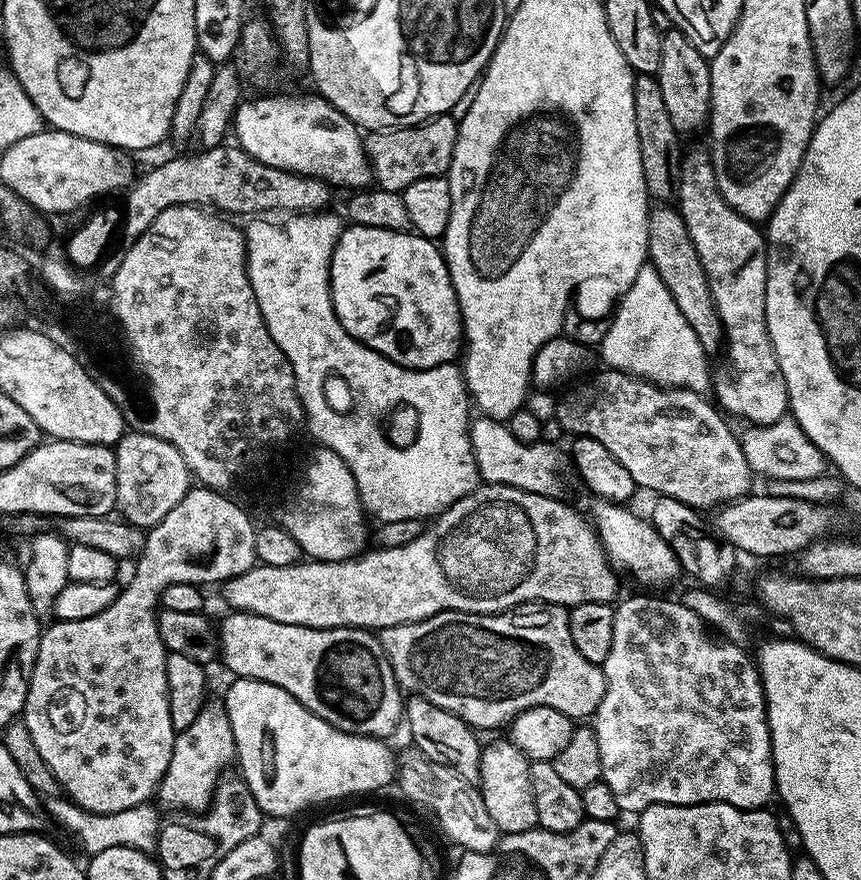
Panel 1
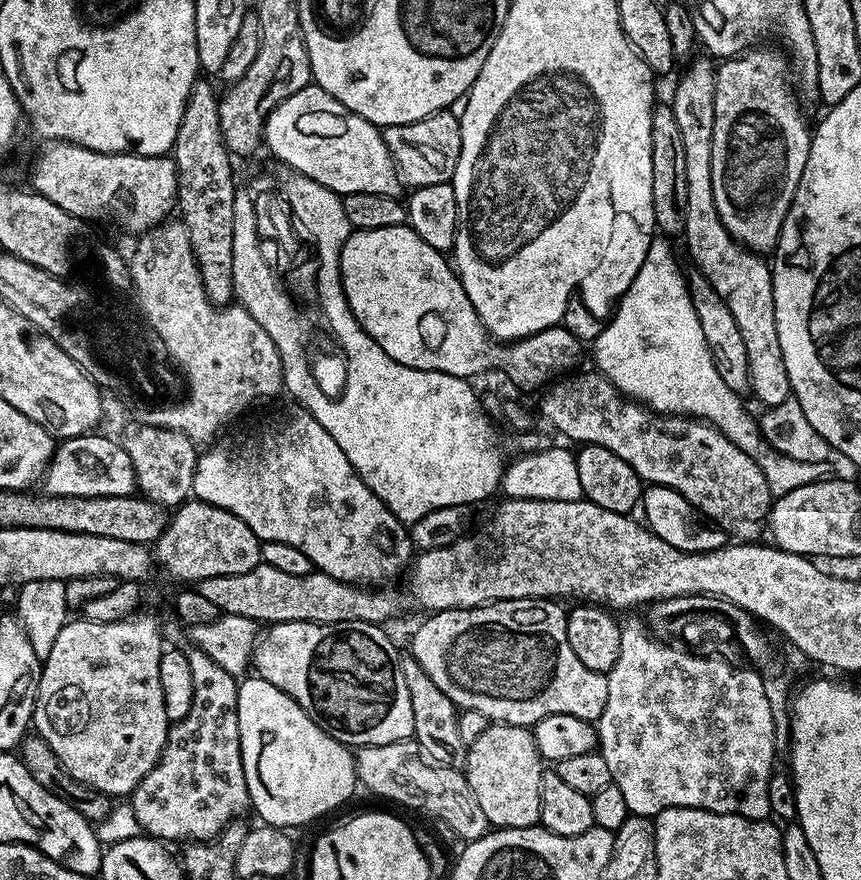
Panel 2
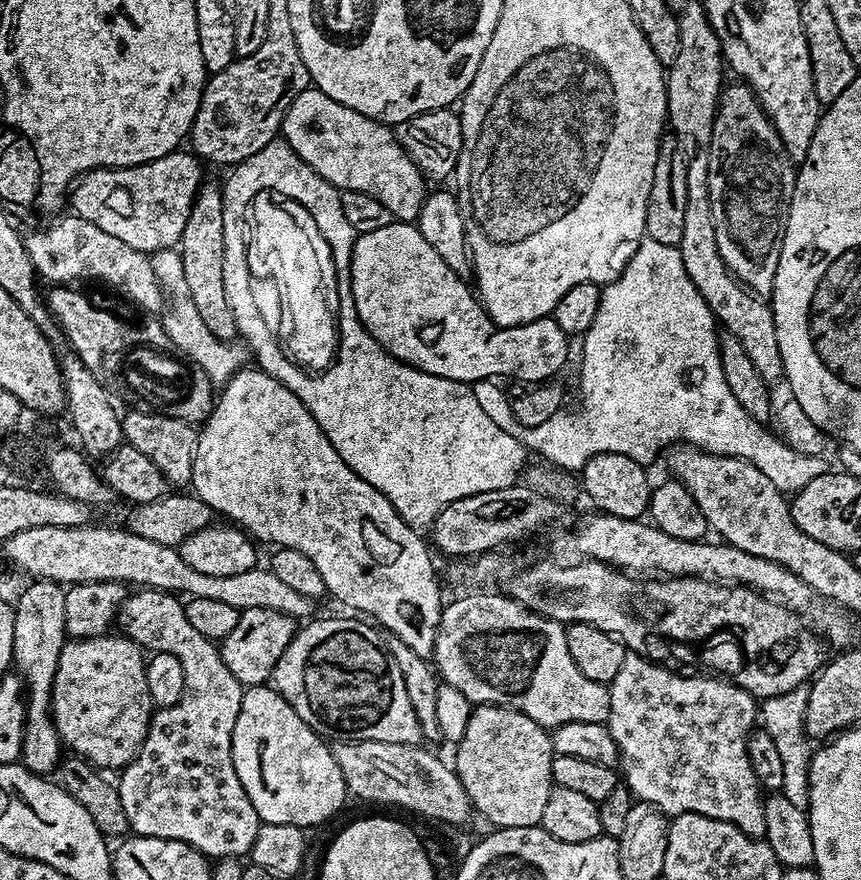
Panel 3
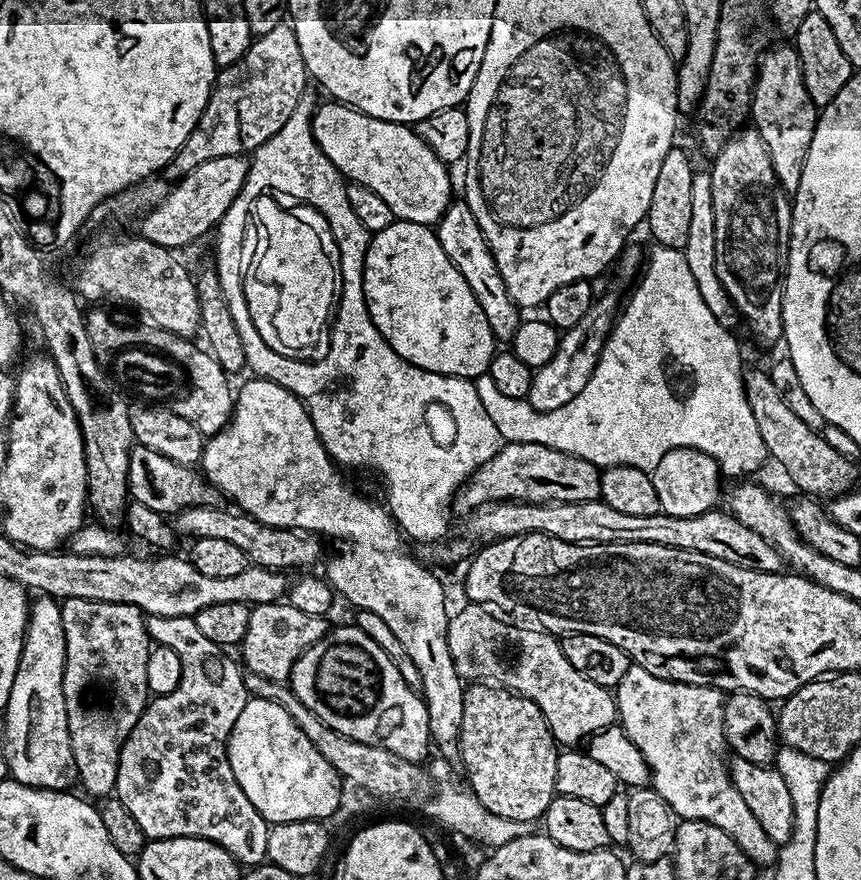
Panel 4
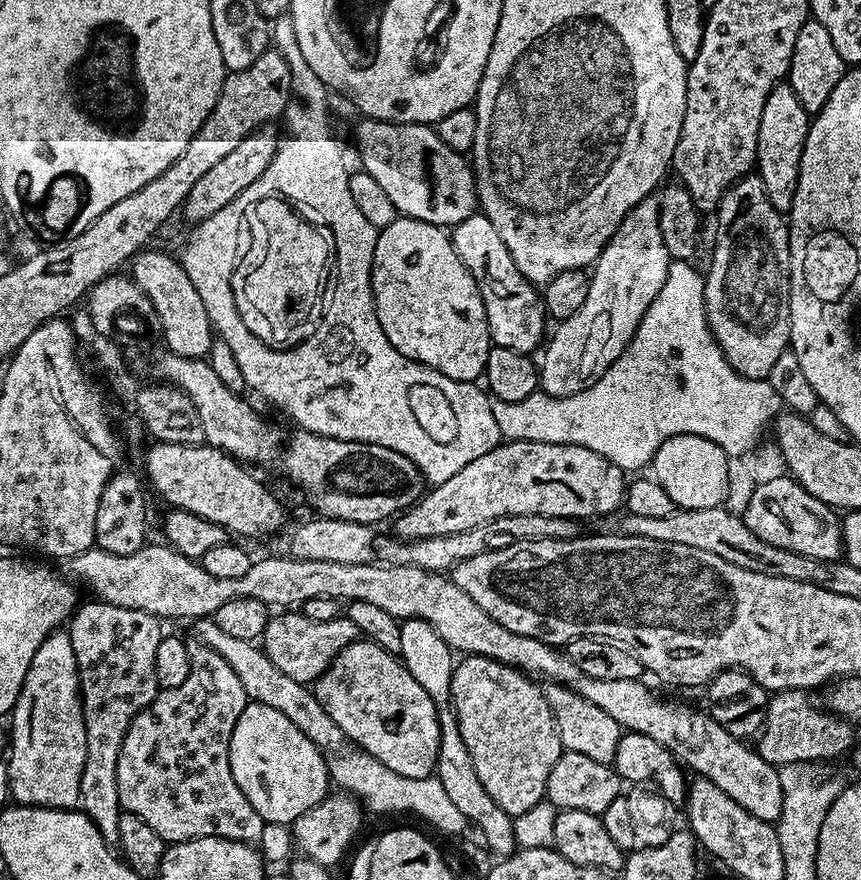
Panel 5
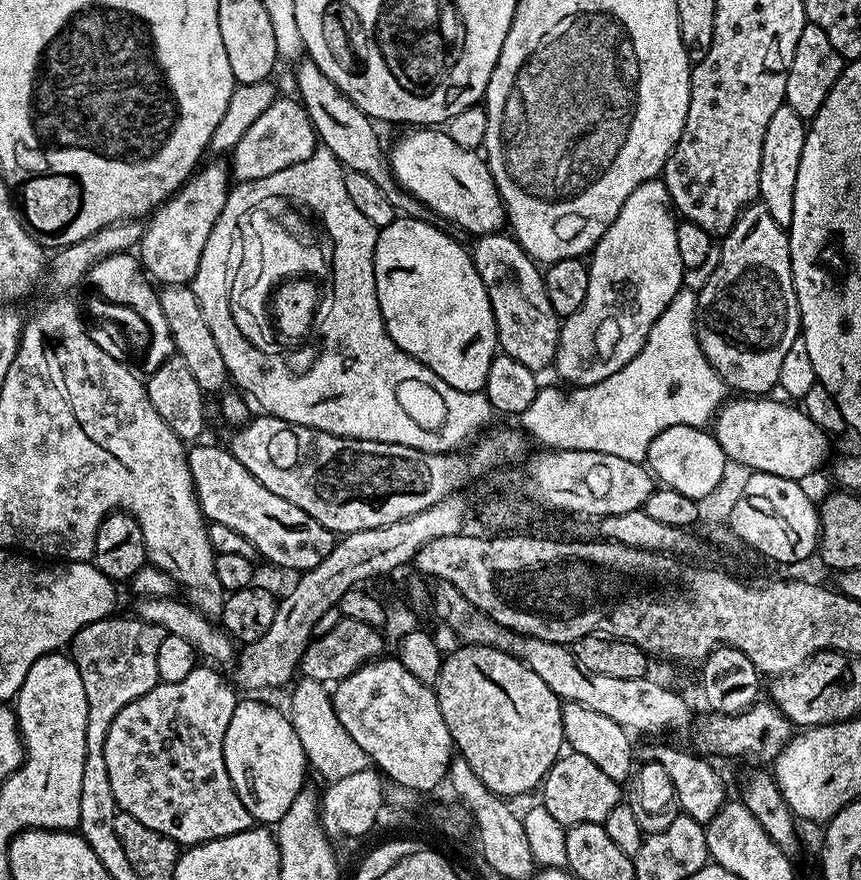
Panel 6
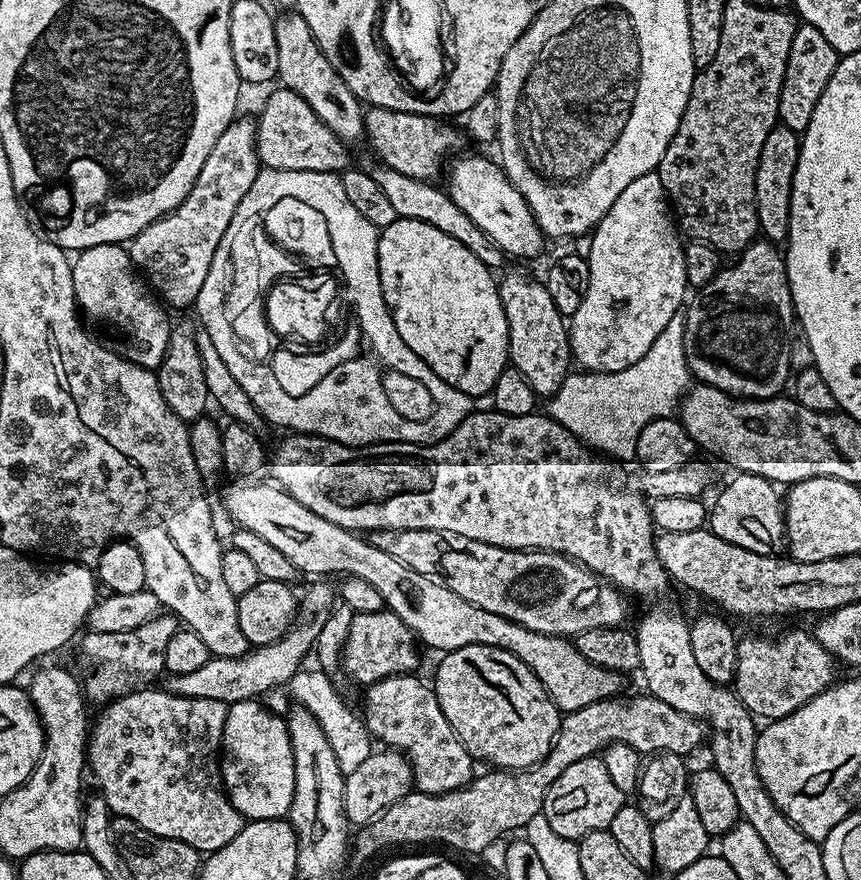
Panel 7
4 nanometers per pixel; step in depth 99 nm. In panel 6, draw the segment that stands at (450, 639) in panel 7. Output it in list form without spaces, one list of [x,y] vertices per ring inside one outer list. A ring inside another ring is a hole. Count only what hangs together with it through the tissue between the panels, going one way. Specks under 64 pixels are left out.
[[[197,443],[188,448],[188,465],[192,481],[196,487],[196,497],[200,503],[200,510],[211,523],[230,526],[230,530],[238,530],[238,534],[246,537],[261,557],[265,556],[272,564],[277,564],[280,568],[293,568],[296,574],[307,571],[308,568],[318,566],[328,554],[330,554],[334,545],[334,533],[326,526],[322,526],[306,510],[298,510],[294,502],[286,502],[286,498],[278,498],[238,458],[234,458],[227,447],[219,448],[216,444]]]

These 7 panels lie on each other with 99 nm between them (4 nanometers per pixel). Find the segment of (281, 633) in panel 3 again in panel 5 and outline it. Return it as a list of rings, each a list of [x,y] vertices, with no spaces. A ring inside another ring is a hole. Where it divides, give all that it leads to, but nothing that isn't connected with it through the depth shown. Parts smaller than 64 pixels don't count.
[[[284,610],[279,614],[269,615],[264,628],[262,647],[264,652],[282,670],[282,674],[294,678],[294,682],[311,685],[330,666],[330,662],[346,646],[361,639],[358,626],[341,614],[326,622],[318,622],[304,616],[300,610]]]

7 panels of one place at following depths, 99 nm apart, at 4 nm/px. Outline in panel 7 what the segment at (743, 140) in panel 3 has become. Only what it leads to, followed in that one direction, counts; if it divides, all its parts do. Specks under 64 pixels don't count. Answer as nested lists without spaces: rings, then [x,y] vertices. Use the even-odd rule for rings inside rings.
[[[763,238],[757,239],[748,245],[743,252],[735,257],[736,260],[732,265],[721,267],[720,273],[716,275],[709,284],[705,284],[703,288],[695,293],[696,297],[687,305],[684,312],[684,349],[686,350],[686,362],[688,363],[689,373],[699,383],[709,384],[718,390],[722,390],[727,396],[739,396],[742,400],[768,400],[771,396],[779,396],[785,391],[786,385],[790,380],[790,331],[788,327],[794,324],[796,315],[796,307],[792,304],[792,291],[790,290],[790,282],[788,281],[788,271],[784,265],[784,256],[782,255],[775,243],[769,242]]]

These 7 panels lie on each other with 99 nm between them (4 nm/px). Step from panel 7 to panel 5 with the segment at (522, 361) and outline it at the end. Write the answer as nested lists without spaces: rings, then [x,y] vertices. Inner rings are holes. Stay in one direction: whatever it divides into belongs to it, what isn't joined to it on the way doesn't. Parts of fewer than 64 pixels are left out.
[[[473,214],[455,225],[450,235],[458,258],[462,258],[466,270],[470,270],[478,286],[478,294],[482,294],[489,341],[498,348],[518,350],[518,354],[535,353],[535,348],[537,351],[546,340],[543,299],[537,285],[528,281],[518,266],[514,266],[514,258],[510,258],[510,250],[506,250],[506,242],[498,238],[498,230],[494,230],[490,218]]]

